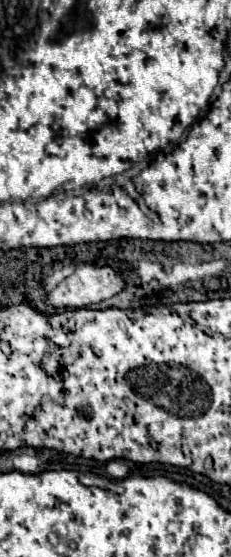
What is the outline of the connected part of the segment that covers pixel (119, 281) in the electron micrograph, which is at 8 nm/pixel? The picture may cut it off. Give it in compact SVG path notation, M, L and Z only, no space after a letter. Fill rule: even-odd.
M78 265L70 277L66 277L64 281L60 281L48 293L50 307L46 311L50 313L52 307L56 307L56 309L58 307L72 307L72 309L88 307L88 305L100 303L100 301L104 301L104 299L120 293L124 287L126 287L126 279L118 271L114 271L114 267L110 267L110 265Z

